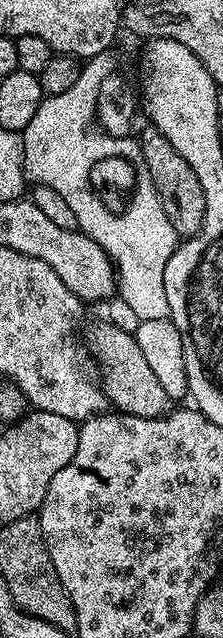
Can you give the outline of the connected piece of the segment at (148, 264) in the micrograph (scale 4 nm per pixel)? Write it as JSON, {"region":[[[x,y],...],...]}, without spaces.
{"region":[[[105,51],[99,55],[85,60],[82,63],[80,77],[76,77],[75,83],[64,93],[45,96],[36,109],[32,121],[20,132],[22,137],[22,152],[24,153],[24,165],[22,170],[31,184],[52,189],[66,202],[68,209],[72,209],[78,222],[77,230],[87,235],[104,253],[110,262],[114,264],[116,272],[116,289],[119,298],[128,303],[129,308],[136,313],[139,319],[165,319],[168,315],[168,301],[164,293],[164,265],[168,265],[168,257],[178,248],[180,237],[176,229],[172,229],[172,221],[168,221],[164,213],[164,205],[160,205],[160,197],[152,185],[152,177],[144,169],[137,172],[136,190],[129,198],[124,209],[111,211],[105,207],[105,203],[93,191],[89,183],[89,174],[93,165],[108,157],[123,157],[131,161],[141,160],[142,150],[138,148],[133,138],[117,139],[98,126],[98,94],[102,81],[115,74],[113,54]]]}

